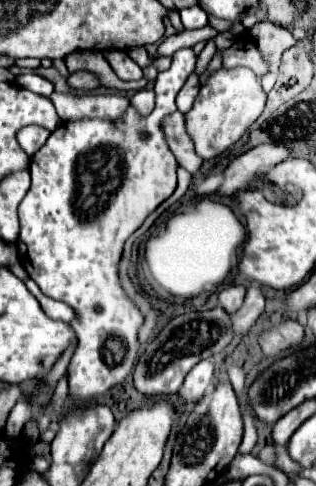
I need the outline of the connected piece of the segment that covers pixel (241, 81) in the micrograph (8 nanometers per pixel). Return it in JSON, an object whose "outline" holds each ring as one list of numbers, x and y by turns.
{"outline":[[217,69,205,85,201,85,193,107,185,113,185,129,195,143,195,151,203,159,213,159,229,145,241,139,249,125,263,113,267,93,261,87,259,77,249,69]]}

